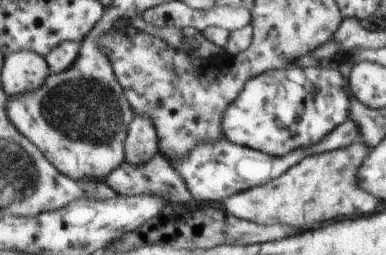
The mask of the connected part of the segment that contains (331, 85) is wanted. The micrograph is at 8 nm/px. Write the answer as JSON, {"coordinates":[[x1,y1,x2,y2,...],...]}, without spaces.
{"coordinates":[[336,64,304,67,285,65,245,81,237,98,222,115,223,139,272,157,321,142,349,118,348,81]]}

